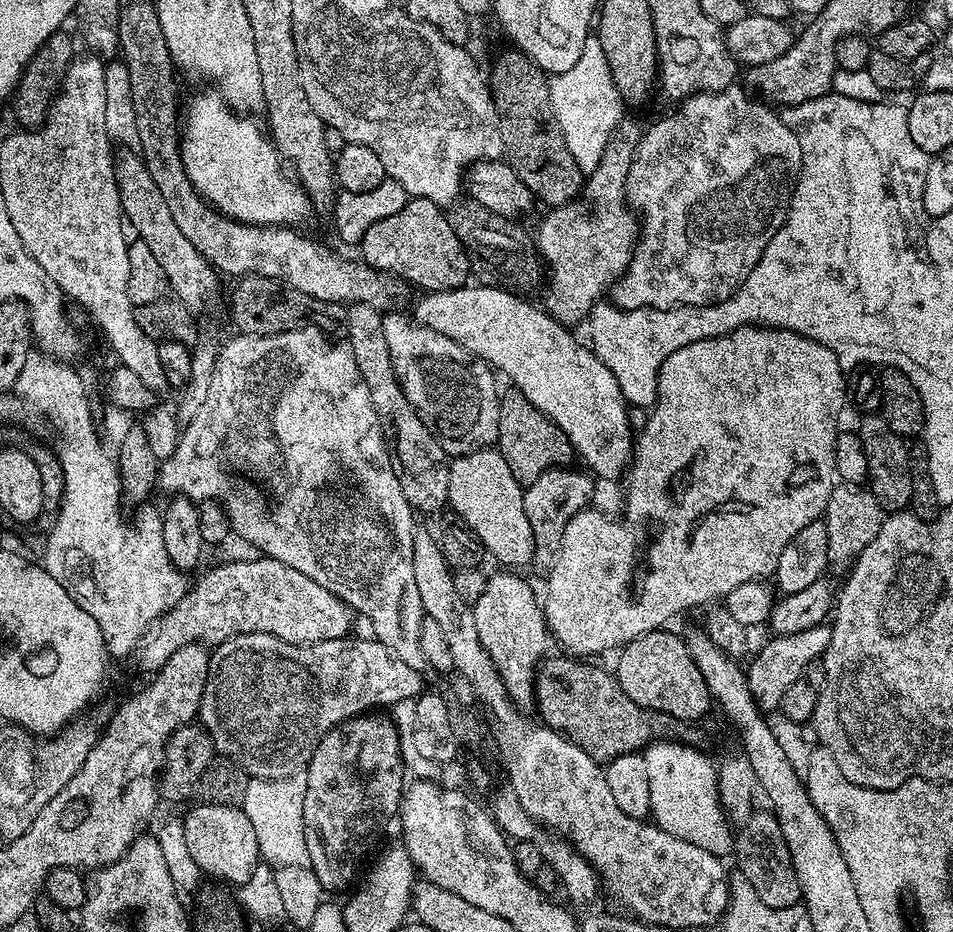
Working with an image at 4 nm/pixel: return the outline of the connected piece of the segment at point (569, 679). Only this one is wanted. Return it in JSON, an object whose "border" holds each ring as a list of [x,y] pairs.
{"border":[[[559,654],[560,656],[549,655],[547,659],[541,663],[540,667],[536,670],[536,698],[534,701],[535,711],[540,711],[539,719],[542,721],[545,728],[552,728],[555,732],[559,732],[561,736],[568,737],[569,740],[574,741],[576,745],[582,750],[586,750],[586,754],[590,754],[590,758],[594,758],[597,764],[604,766],[607,765],[609,760],[618,758],[619,756],[633,755],[637,750],[643,750],[649,744],[661,739],[665,734],[672,734],[675,728],[678,728],[678,722],[672,717],[662,714],[661,712],[651,712],[648,708],[638,706],[629,696],[622,691],[622,686],[618,686],[615,675],[611,671],[608,672],[604,668],[595,668],[595,663],[585,662],[580,658],[573,658],[568,654]]]}

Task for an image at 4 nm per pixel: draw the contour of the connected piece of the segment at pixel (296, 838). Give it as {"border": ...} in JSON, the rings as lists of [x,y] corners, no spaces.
{"border":[[[301,770],[277,780],[249,779],[243,810],[254,826],[258,850],[269,865],[277,869],[286,866],[310,868],[310,853],[306,851],[306,838],[302,826],[302,802],[306,798],[306,771]]]}

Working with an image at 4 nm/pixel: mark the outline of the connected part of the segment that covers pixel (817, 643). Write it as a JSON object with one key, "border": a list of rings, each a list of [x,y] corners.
{"border":[[[823,623],[811,626],[808,630],[802,630],[801,633],[773,635],[771,637],[773,640],[766,641],[757,650],[756,657],[754,652],[746,664],[748,689],[752,691],[752,697],[765,713],[771,714],[779,709],[782,694],[786,694],[786,689],[792,683],[798,682],[798,678],[808,669],[808,665],[817,663],[823,657],[824,651],[830,646],[831,637],[831,627]]]}

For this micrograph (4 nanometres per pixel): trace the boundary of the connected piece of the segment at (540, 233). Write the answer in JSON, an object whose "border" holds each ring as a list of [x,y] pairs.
{"border":[[[621,119],[617,124],[612,137],[606,142],[606,150],[602,150],[602,158],[593,172],[586,176],[586,196],[592,201],[588,208],[592,216],[583,220],[580,216],[568,216],[567,207],[553,208],[547,214],[548,217],[540,224],[536,236],[534,232],[534,247],[543,263],[546,265],[546,284],[548,289],[544,292],[543,307],[557,320],[559,324],[573,326],[583,325],[589,319],[590,313],[597,304],[605,299],[606,293],[612,285],[623,276],[632,260],[632,253],[636,251],[636,245],[640,238],[642,227],[637,213],[630,207],[625,194],[626,178],[632,165],[632,156],[642,139],[642,127],[636,120]]]}

